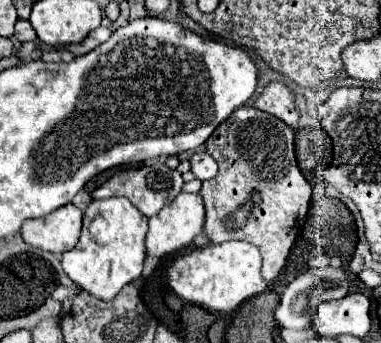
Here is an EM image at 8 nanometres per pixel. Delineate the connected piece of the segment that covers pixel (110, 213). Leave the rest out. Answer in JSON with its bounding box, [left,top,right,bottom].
[62,200,148,300]

